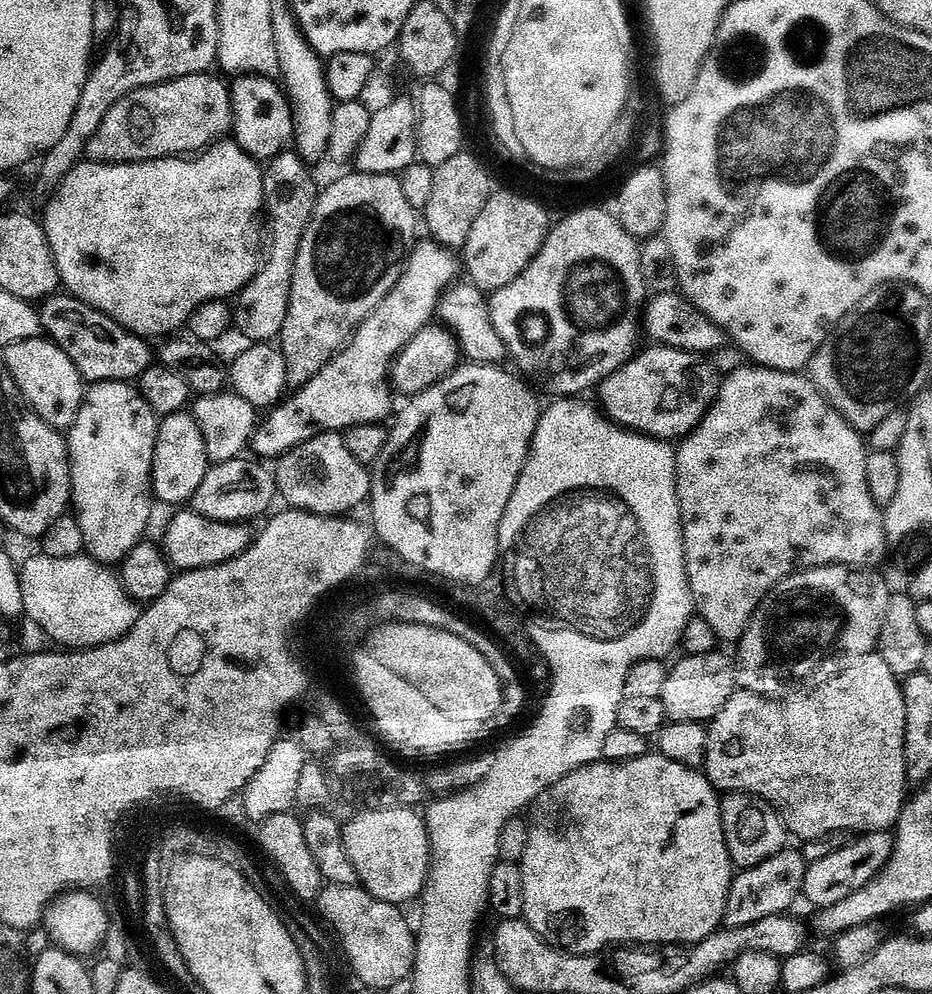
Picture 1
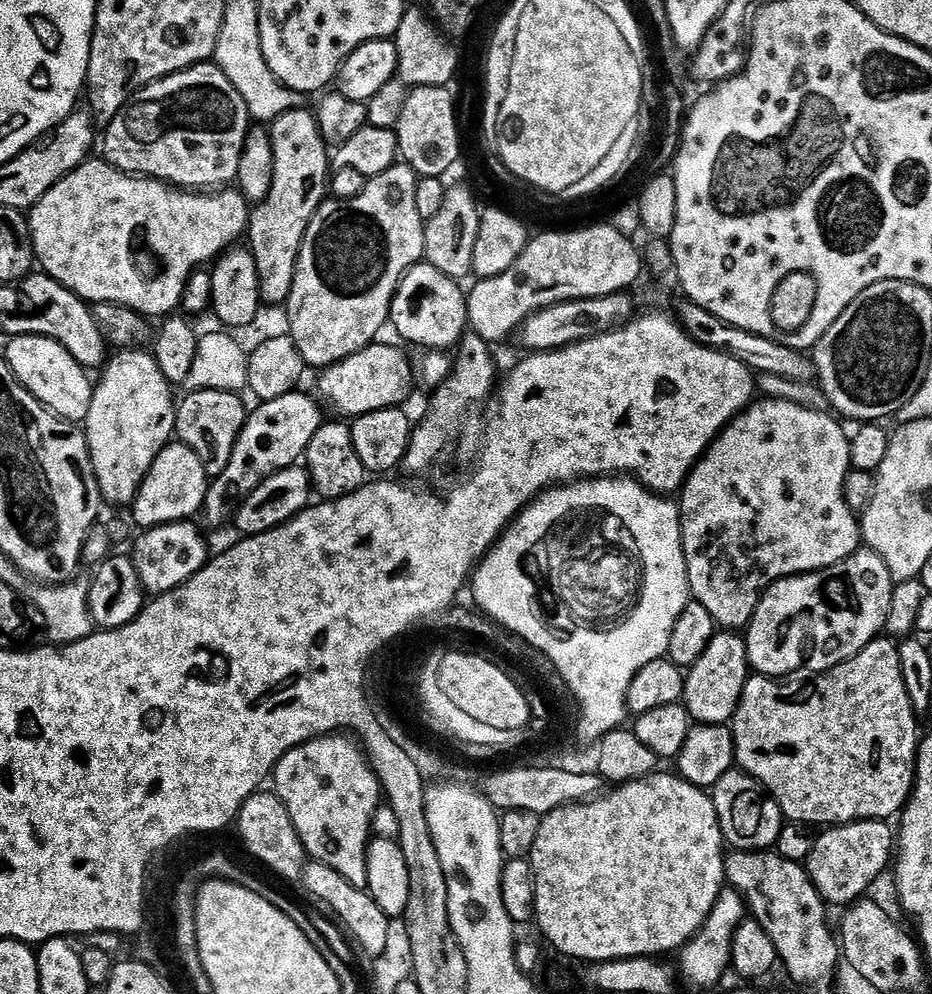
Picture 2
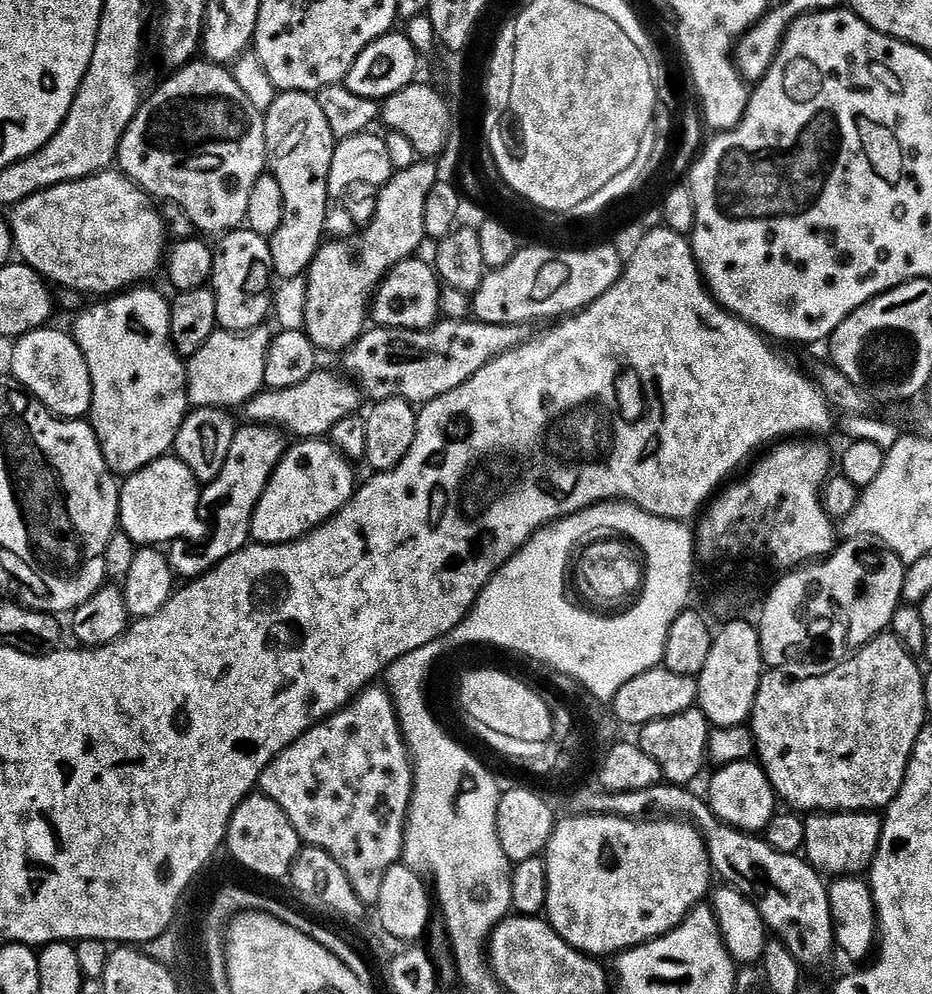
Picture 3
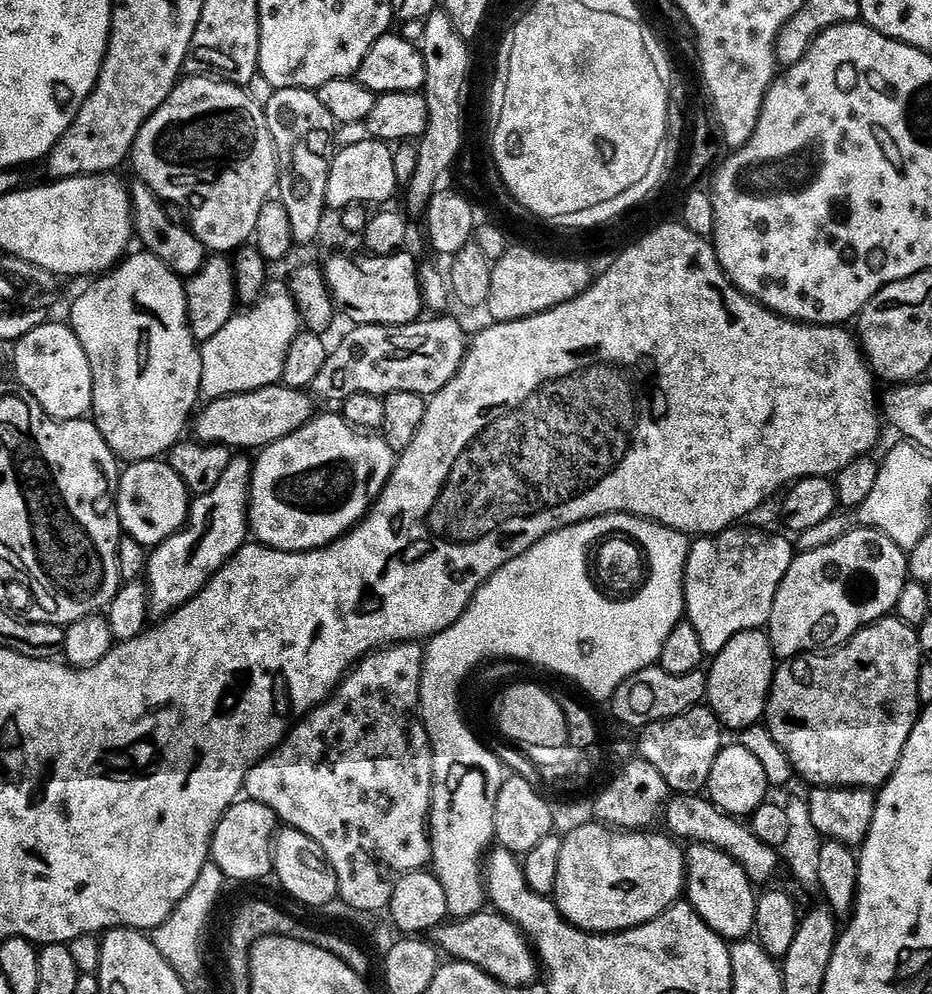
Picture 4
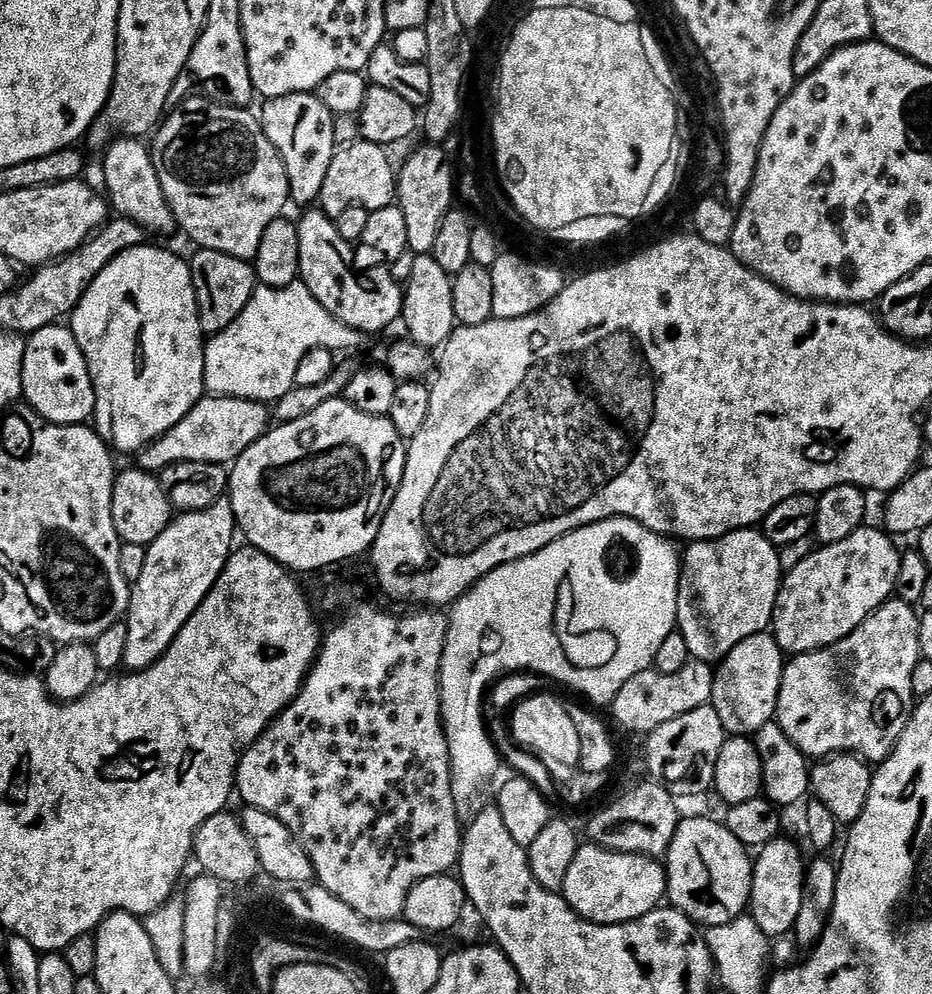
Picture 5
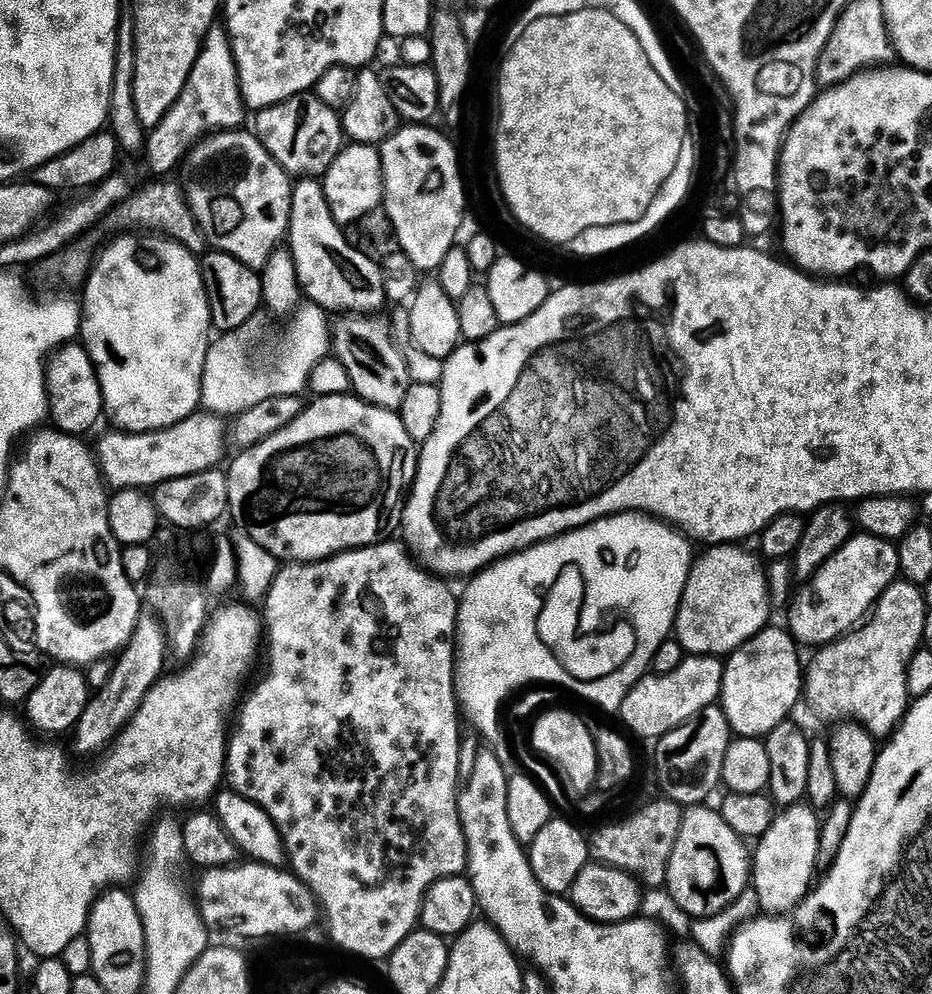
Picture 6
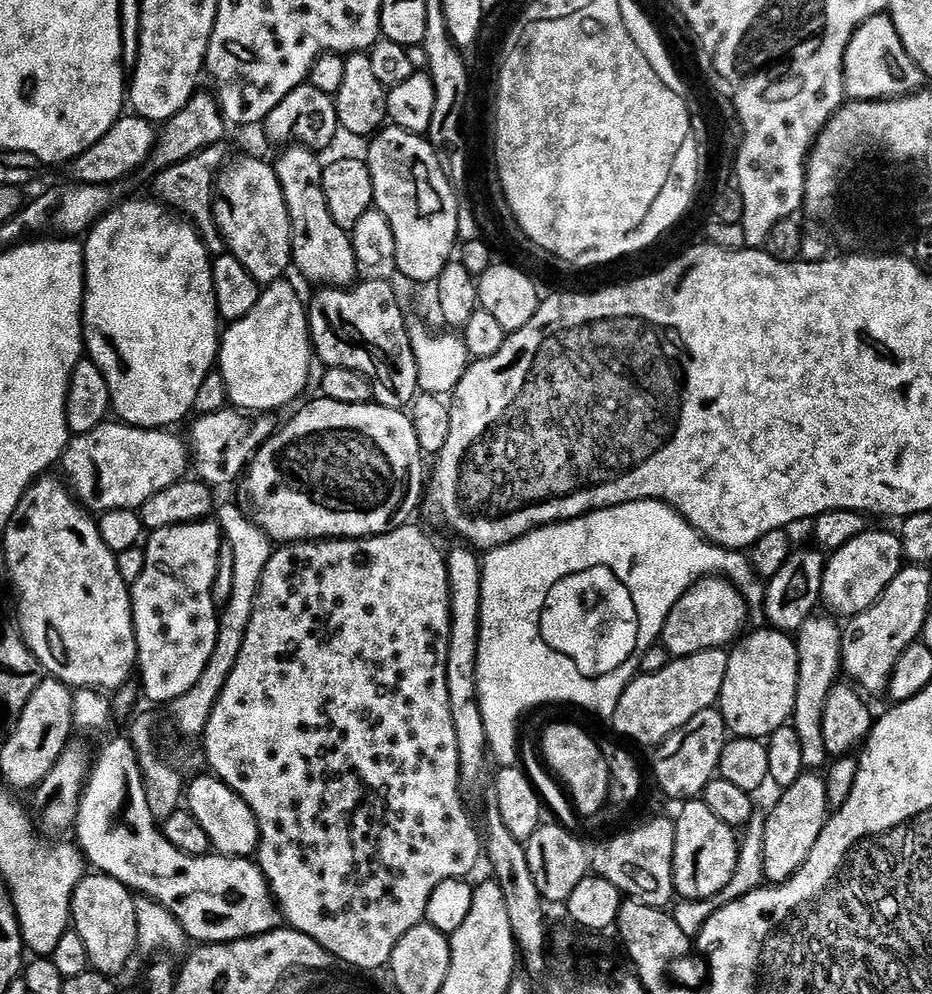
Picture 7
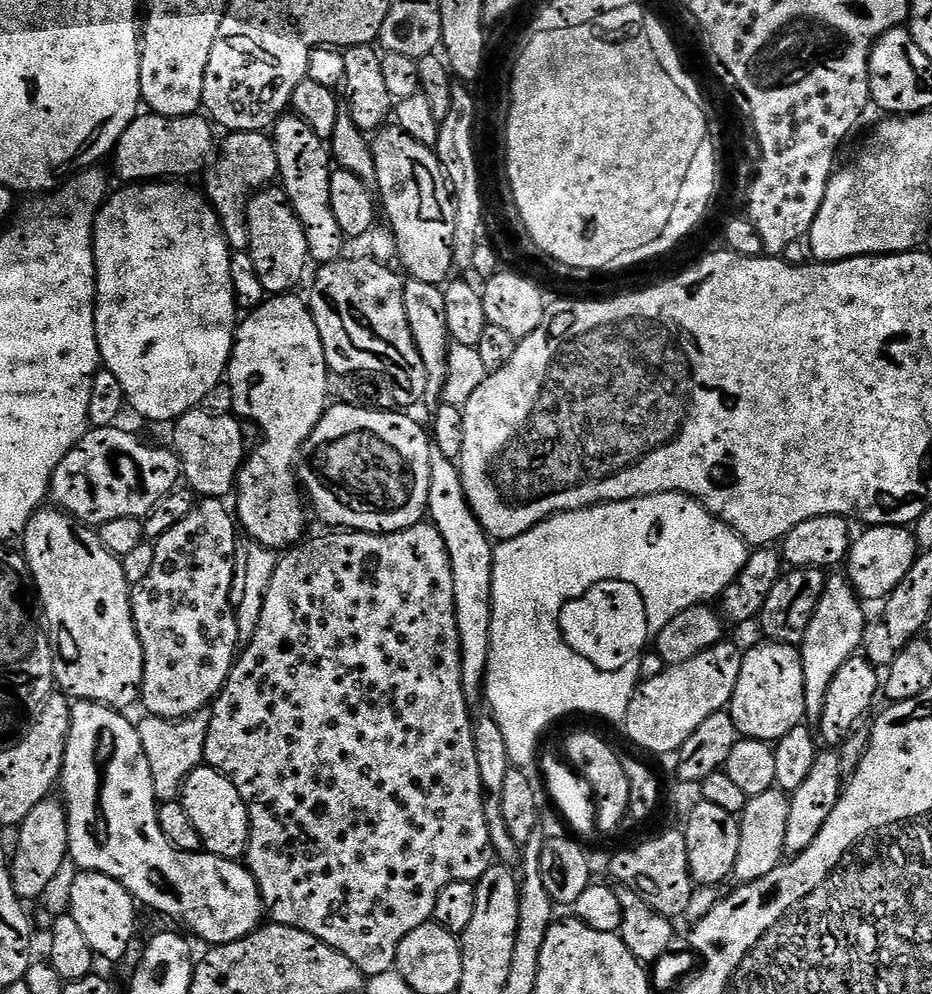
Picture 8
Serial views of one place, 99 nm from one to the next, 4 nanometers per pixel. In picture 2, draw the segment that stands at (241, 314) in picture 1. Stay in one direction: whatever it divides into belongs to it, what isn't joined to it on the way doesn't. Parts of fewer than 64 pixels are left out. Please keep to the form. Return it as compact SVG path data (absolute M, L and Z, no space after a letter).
M297 106L291 112L282 114L274 122L274 128L284 132L275 137L274 150L274 182L270 186L270 194L265 200L255 205L250 216L250 225L246 233L250 251L257 263L258 278L260 279L260 299L265 305L283 305L287 301L290 290L294 286L294 274L300 247L304 241L306 230L314 218L314 214L324 203L328 192L328 164L330 168L330 146L324 141L320 132L320 123L316 121L311 111L303 112L303 107Z

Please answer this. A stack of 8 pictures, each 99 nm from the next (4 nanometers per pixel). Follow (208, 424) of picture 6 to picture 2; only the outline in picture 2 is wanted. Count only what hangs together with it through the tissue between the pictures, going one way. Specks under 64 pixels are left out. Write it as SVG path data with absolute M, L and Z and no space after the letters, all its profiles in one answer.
M373 342L358 354L346 358L341 364L331 364L329 368L323 369L320 376L319 395L329 400L344 418L355 418L365 416L371 412L377 412L383 408L399 408L407 405L408 395L412 392L412 370L414 374L414 364L408 361L408 356L400 348L395 348L392 344L380 344Z

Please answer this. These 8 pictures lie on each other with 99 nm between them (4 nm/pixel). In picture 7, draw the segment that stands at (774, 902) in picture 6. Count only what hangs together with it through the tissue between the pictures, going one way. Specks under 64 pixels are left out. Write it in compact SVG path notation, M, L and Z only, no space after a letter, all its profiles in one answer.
M805 771L794 786L783 789L779 795L780 801L773 806L764 827L764 878L772 886L785 884L804 865L830 815L828 782L819 771Z

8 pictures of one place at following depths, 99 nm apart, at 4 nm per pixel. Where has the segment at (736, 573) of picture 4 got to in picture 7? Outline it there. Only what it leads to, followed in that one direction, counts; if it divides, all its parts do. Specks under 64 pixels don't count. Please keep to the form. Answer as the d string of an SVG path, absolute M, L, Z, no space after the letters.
M705 578L695 584L666 618L662 637L664 649L673 658L693 656L711 648L727 649L745 631L744 623L748 620L748 604L740 592L743 591L727 578Z

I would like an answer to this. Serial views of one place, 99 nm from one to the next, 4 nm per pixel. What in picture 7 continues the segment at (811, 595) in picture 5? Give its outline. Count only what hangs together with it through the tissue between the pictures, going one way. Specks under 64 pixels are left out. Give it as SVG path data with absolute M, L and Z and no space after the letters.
M895 531L864 532L858 538L846 542L846 546L835 549L827 557L824 570L823 603L829 604L833 608L831 611L837 617L857 616L859 612L864 612L876 604L884 592L884 585L889 584L900 573L900 569L905 567L905 564L904 547Z

